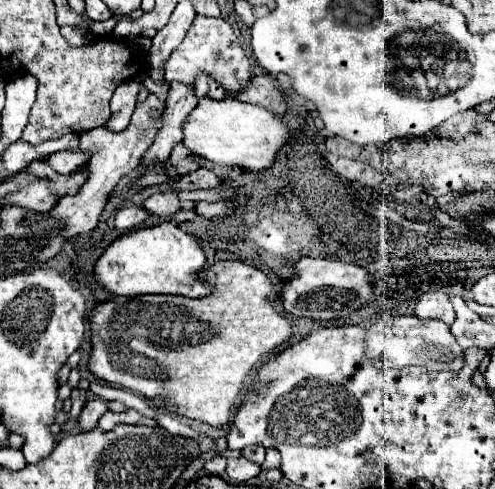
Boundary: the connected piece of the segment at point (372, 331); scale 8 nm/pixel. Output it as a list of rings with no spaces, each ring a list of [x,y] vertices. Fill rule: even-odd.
[[[413,315],[379,317],[365,333],[365,355],[377,369],[403,369],[409,365],[421,365],[433,371],[459,369],[463,349],[451,335],[443,321],[423,321]],[[439,341],[439,345],[435,345]]]

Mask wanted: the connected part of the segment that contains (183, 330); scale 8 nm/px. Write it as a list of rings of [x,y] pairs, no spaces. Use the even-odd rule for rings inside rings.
[[[215,261],[197,277],[211,285],[207,297],[139,295],[115,297],[97,305],[89,313],[91,355],[87,369],[95,379],[137,391],[147,399],[161,399],[171,413],[223,427],[235,417],[235,411],[241,405],[241,389],[249,387],[255,369],[293,335],[293,327],[275,311],[279,295],[263,271],[241,261]]]

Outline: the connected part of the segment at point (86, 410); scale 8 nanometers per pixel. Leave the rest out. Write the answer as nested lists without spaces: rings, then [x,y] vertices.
[[[91,399],[91,401],[87,401],[87,405],[83,407],[83,411],[79,415],[79,429],[81,431],[95,429],[95,425],[97,425],[99,417],[105,413],[105,409],[107,409],[107,405],[105,405],[103,399],[95,399],[95,401]]]

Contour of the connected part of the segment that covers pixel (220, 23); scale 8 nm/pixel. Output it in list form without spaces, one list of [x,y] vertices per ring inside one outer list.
[[[196,15],[185,38],[175,51],[171,54],[169,61],[165,63],[165,81],[183,81],[187,85],[195,83],[195,77],[205,71],[221,85],[225,91],[237,93],[241,91],[249,81],[251,81],[251,69],[249,69],[249,59],[237,39],[230,25],[222,18],[206,17]]]

